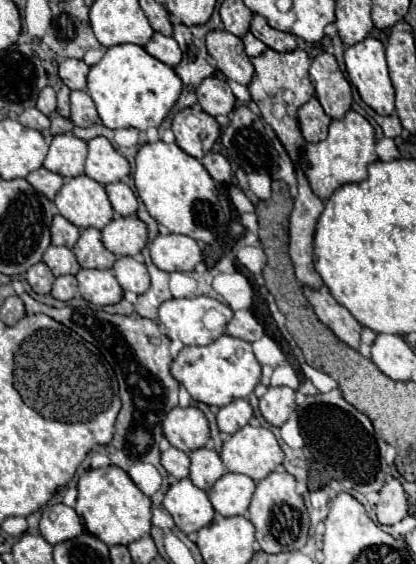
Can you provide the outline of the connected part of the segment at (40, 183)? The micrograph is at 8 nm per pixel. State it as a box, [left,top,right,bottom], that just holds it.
[27,168,63,200]

